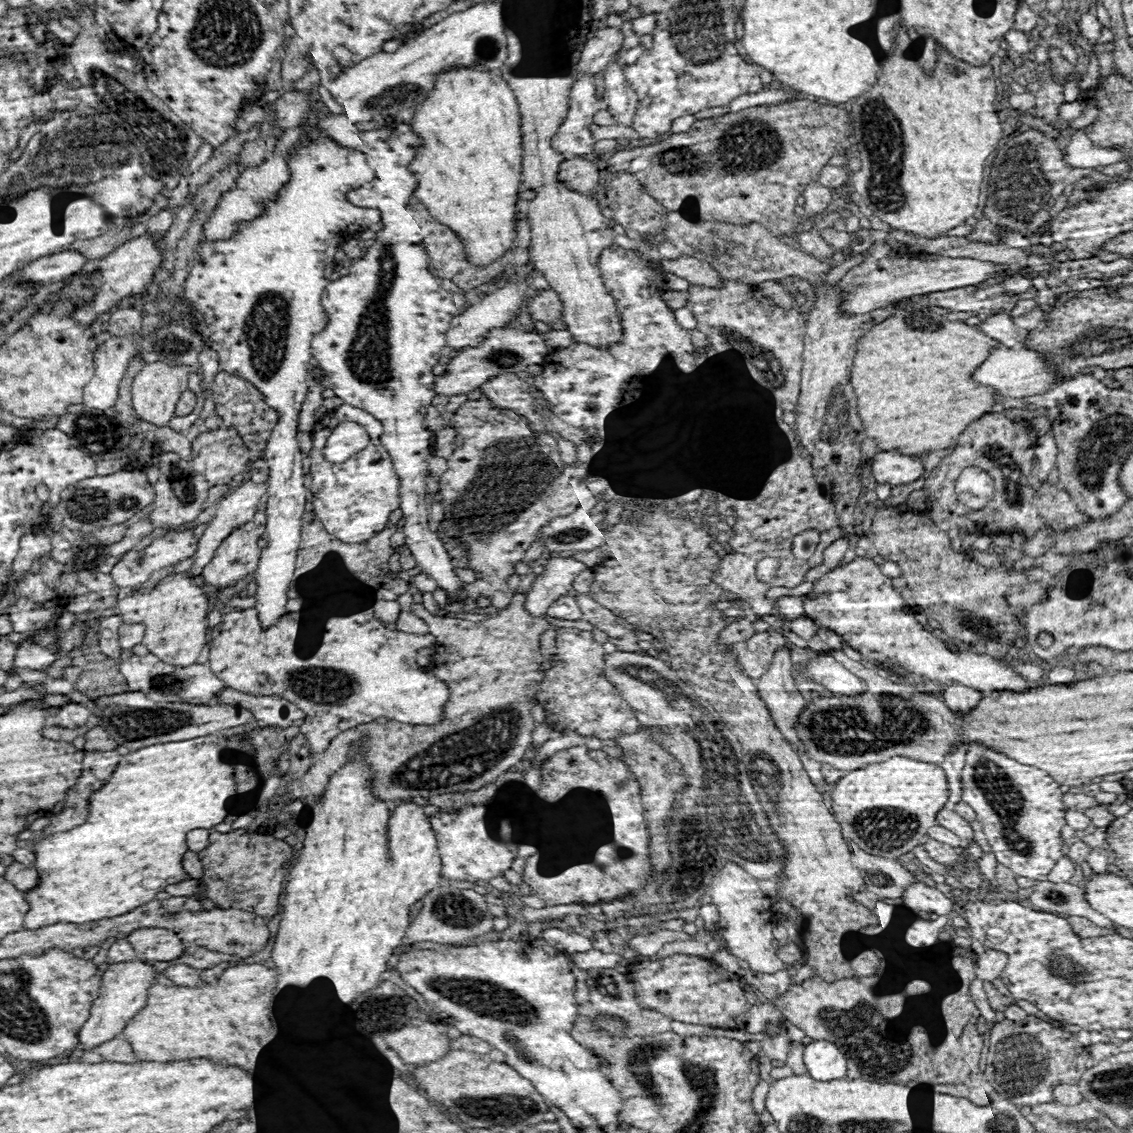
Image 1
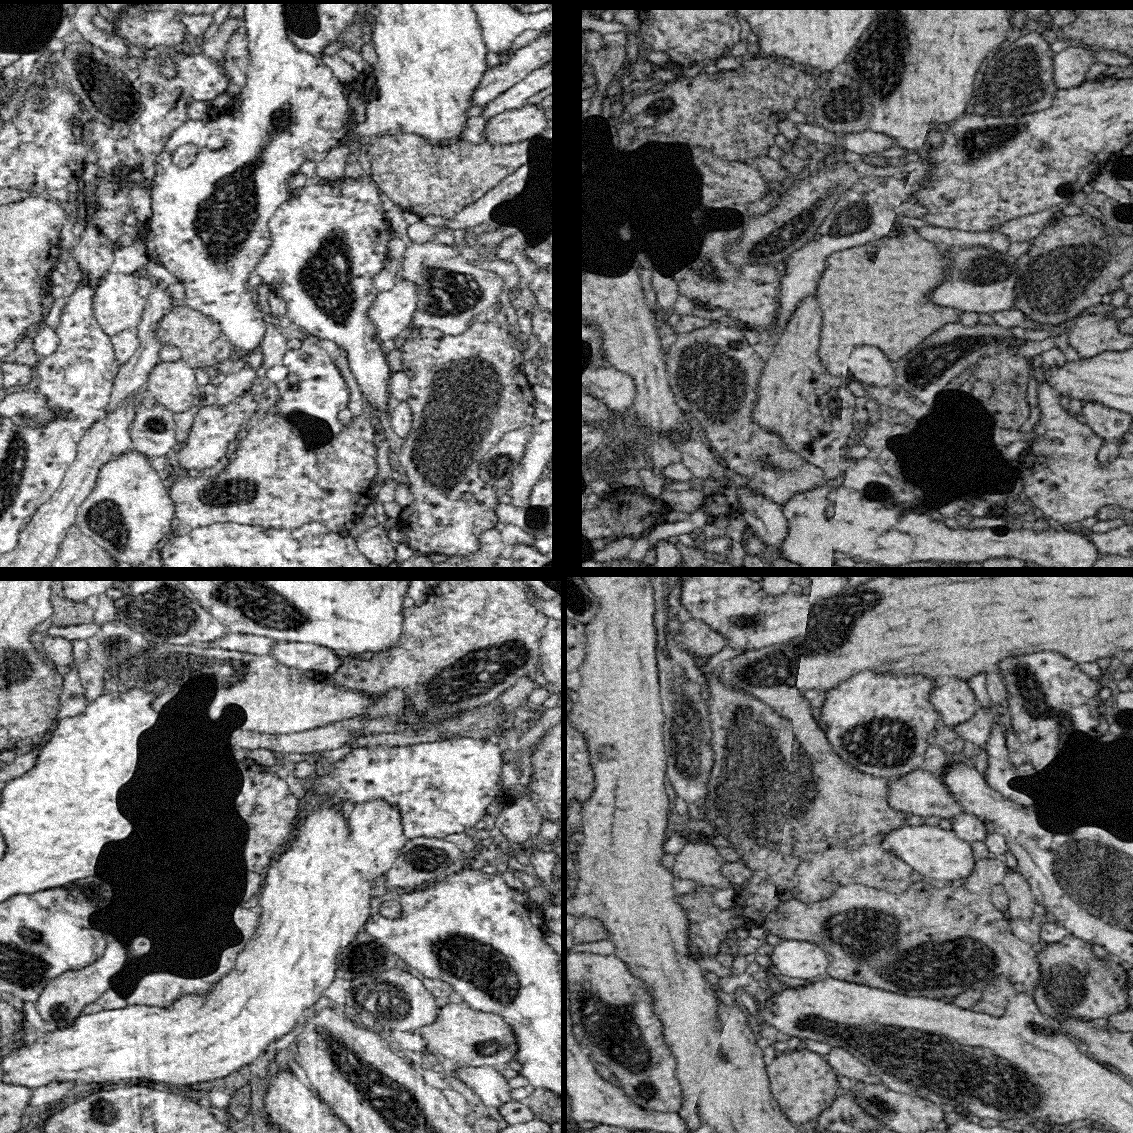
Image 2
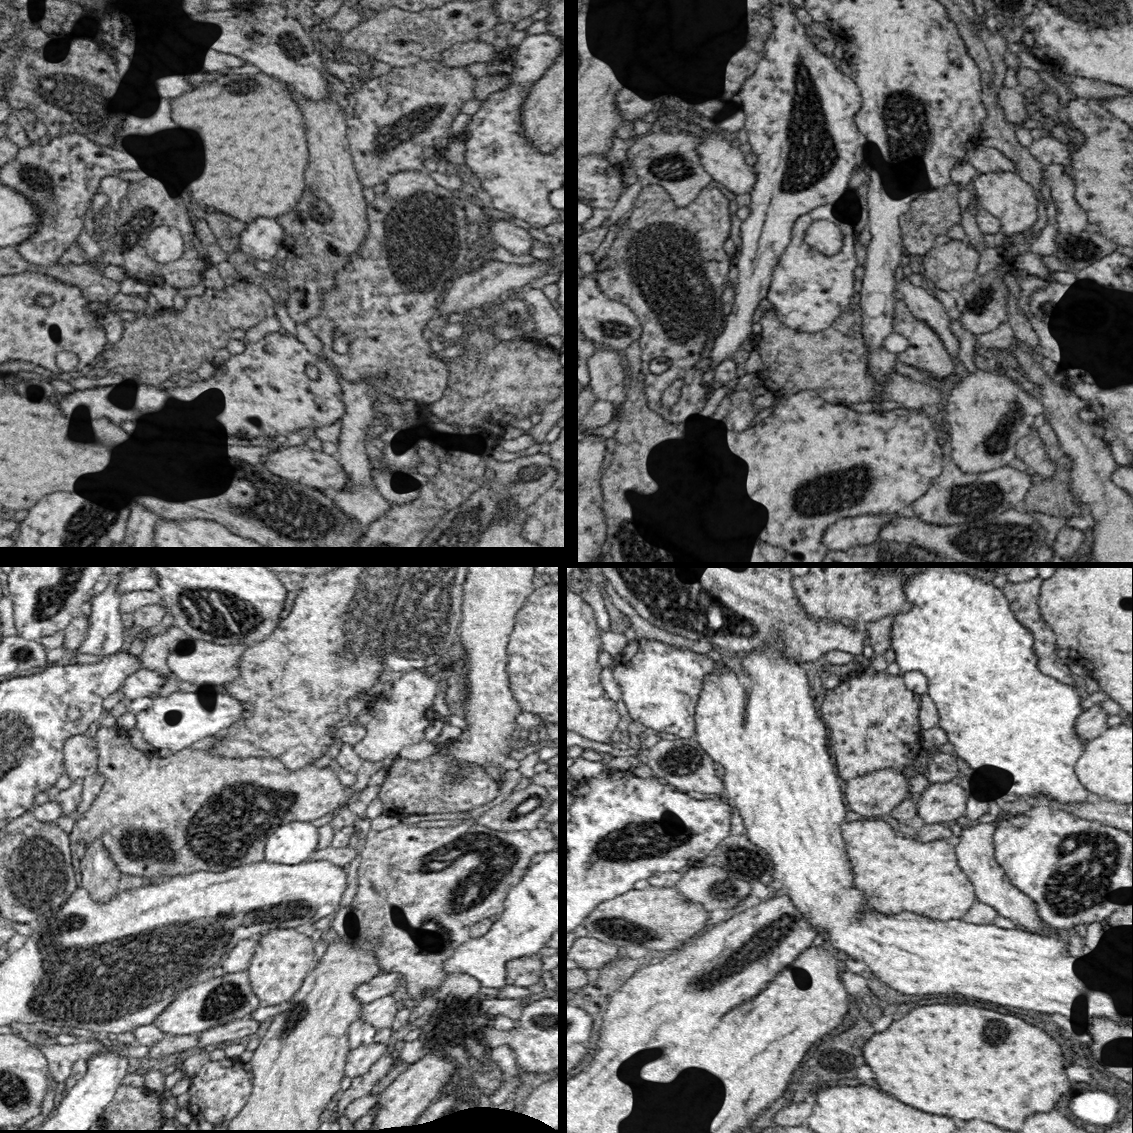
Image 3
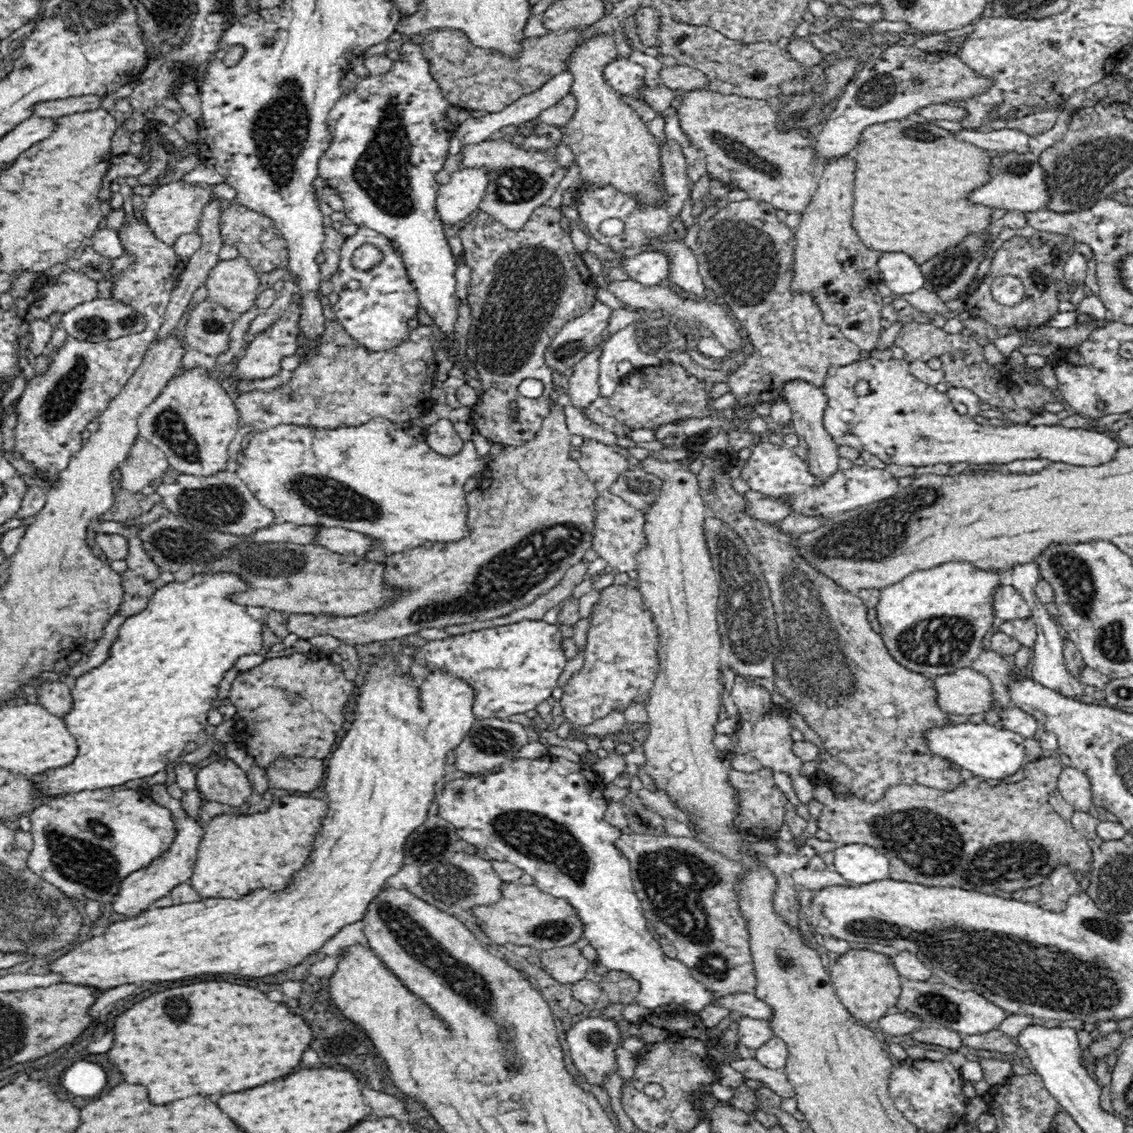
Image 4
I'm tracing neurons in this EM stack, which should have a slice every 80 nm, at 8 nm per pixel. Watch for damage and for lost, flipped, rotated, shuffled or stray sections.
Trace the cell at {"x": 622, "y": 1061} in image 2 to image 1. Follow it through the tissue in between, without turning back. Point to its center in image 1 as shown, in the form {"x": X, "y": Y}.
{"x": 698, "y": 1097}

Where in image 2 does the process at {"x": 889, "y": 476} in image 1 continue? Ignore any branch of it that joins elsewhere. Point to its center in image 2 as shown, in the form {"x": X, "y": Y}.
{"x": 868, "y": 365}

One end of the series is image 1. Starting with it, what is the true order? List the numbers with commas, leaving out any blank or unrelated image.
1, 3, 4, 2

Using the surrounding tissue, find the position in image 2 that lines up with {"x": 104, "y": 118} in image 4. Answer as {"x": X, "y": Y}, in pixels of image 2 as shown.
{"x": 51, "y": 211}

